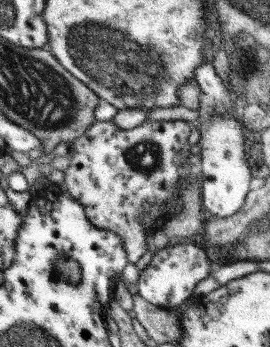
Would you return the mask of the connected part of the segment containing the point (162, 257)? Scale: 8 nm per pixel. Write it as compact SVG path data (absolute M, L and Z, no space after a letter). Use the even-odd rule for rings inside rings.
M194 243L174 244L153 253L152 259L136 282L136 292L146 302L162 309L172 309L193 296L194 287L198 281L202 281L215 267L213 256L207 254L206 250Z

